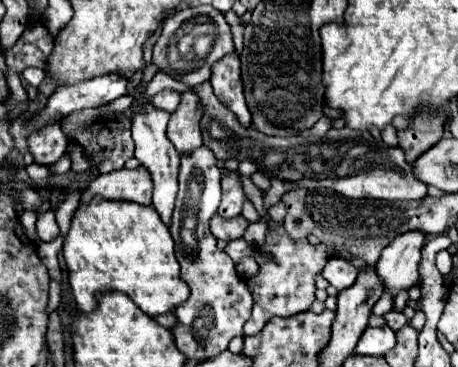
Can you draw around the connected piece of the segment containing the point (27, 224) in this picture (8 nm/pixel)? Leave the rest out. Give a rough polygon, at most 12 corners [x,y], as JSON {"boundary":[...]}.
{"boundary":[[25,211],[20,216],[27,237],[39,243],[35,223],[37,214]]}

